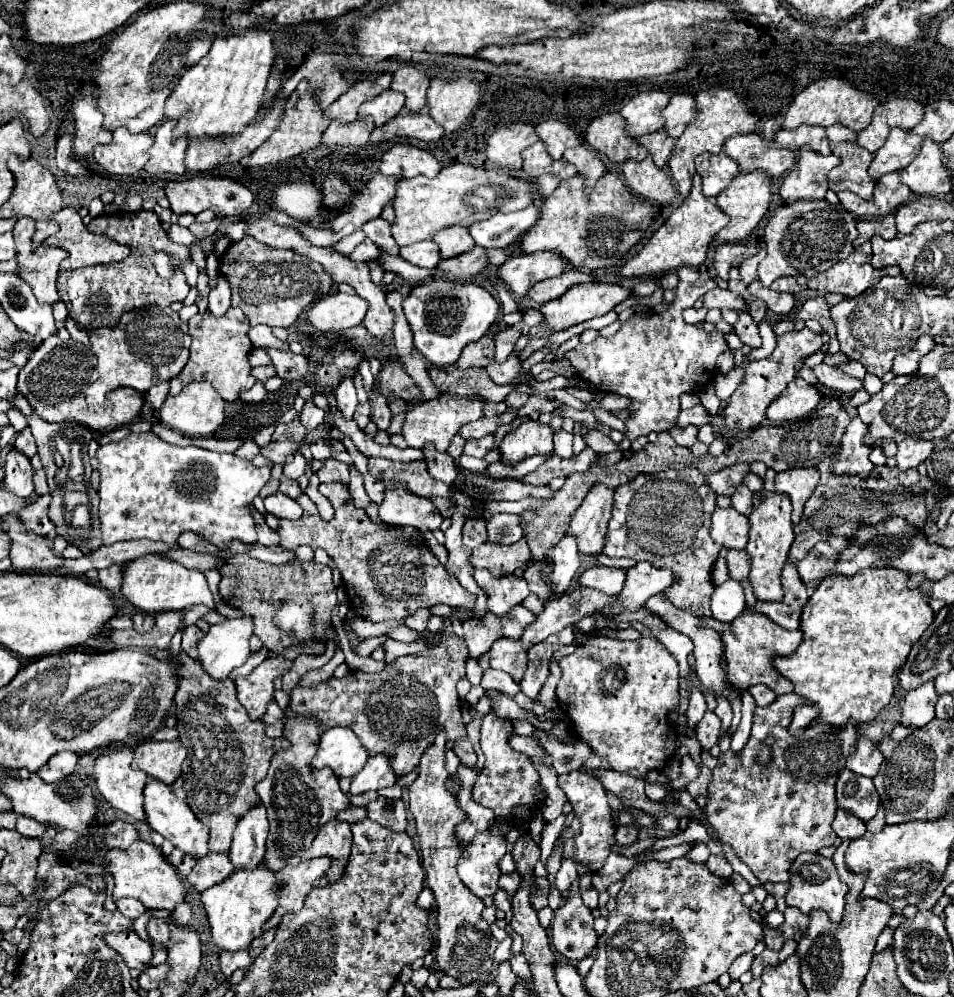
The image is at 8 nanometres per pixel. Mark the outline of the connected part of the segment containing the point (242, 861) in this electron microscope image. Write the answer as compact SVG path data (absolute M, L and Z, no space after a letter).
M257 804L239 820L231 850L229 850L229 858L235 870L259 866L265 854L267 830L269 830L269 822L267 822L263 804Z

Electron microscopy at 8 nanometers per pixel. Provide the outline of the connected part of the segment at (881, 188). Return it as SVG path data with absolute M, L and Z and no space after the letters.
M893 172L879 178L873 190L873 198L869 202L861 200L857 194L851 192L837 192L837 196L843 208L849 210L851 214L861 218L875 218L875 216L887 216L895 212L899 206L903 206L909 200L911 190L907 190L907 186L901 184L899 172Z

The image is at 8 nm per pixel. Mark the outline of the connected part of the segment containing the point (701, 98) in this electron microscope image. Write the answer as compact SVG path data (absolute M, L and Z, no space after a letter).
M711 88L703 90L695 96L697 104L697 116L693 122L687 124L683 134L677 138L675 148L669 156L669 170L673 180L677 180L677 188L681 192L681 198L687 198L691 190L691 178L693 178L693 160L703 152L719 154L723 150L723 142L733 134L749 134L753 132L755 118L749 114L747 106L741 102L741 98L731 88Z

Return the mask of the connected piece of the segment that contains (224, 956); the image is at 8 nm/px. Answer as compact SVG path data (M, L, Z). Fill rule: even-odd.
M239 950L239 952L221 952L219 956L219 968L221 972L229 978L235 970L245 970L249 968L253 962L253 958L249 956L247 950Z

